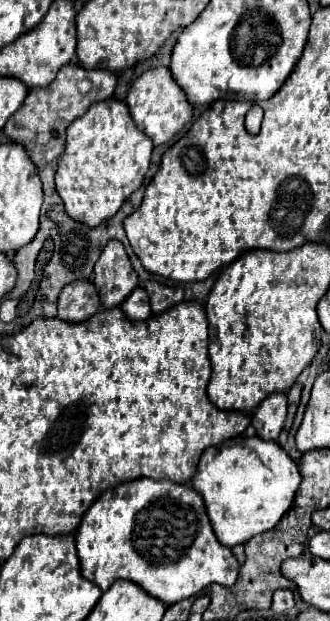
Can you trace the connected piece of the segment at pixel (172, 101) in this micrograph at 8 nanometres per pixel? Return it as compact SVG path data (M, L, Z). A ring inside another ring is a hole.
M154 67L154 69L148 69L146 73L142 73L132 83L128 97L126 97L126 105L130 107L130 113L132 113L138 129L142 133L146 133L154 141L154 145L162 145L162 143L170 141L192 119L192 105L188 103L182 87L174 81L168 67Z

